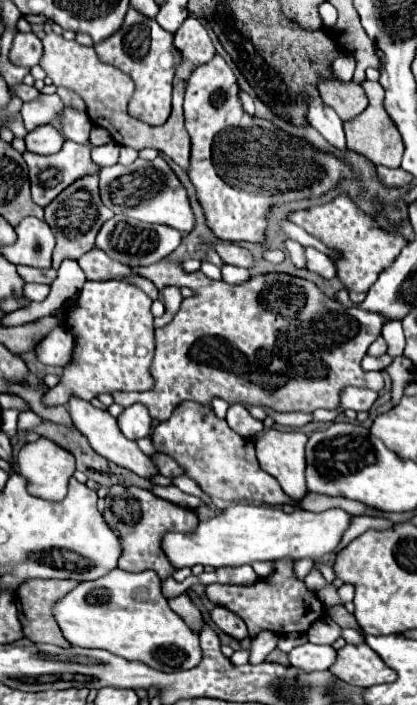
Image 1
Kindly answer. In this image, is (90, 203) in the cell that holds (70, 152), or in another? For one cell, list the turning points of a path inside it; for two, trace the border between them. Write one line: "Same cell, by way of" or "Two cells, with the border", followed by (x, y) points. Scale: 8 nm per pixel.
Two cells, with the border (44, 208), (49, 203), (52, 203), (53, 199), (63, 189), (74, 184), (76, 180), (80, 180), (81, 177), (88, 176), (88, 174), (98, 172)

